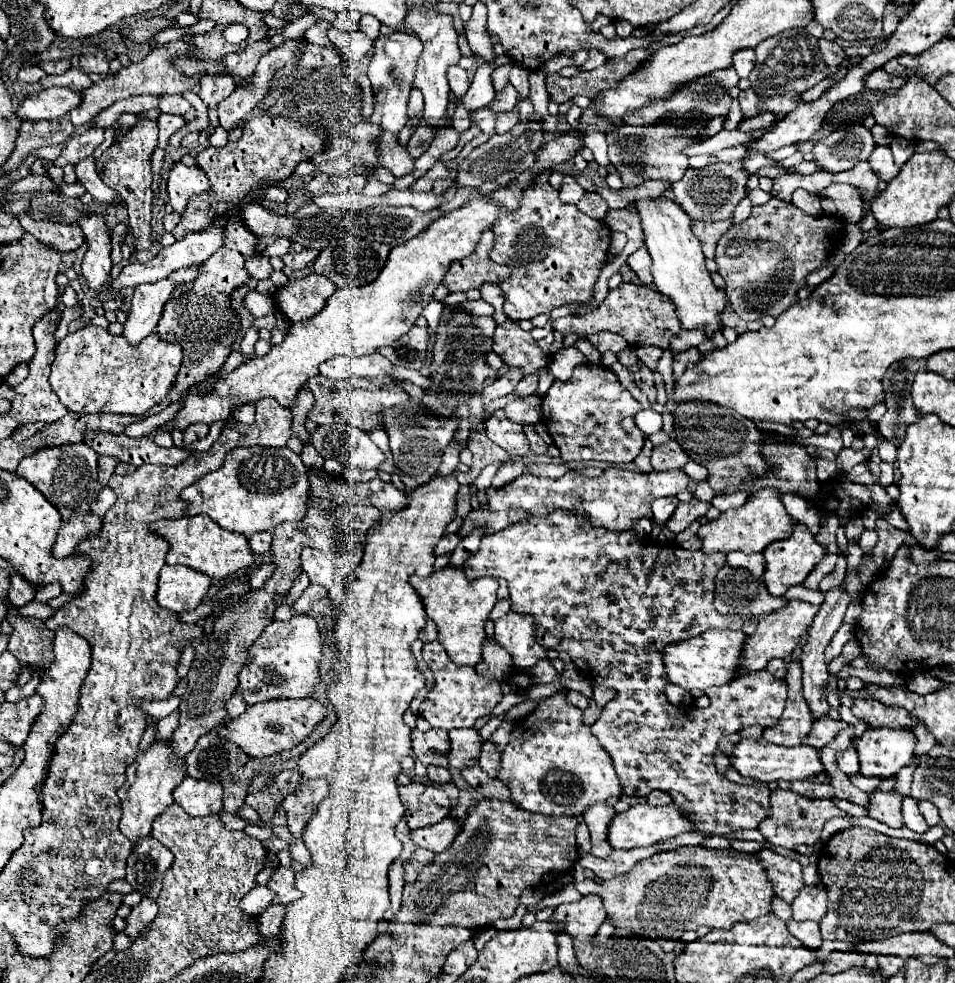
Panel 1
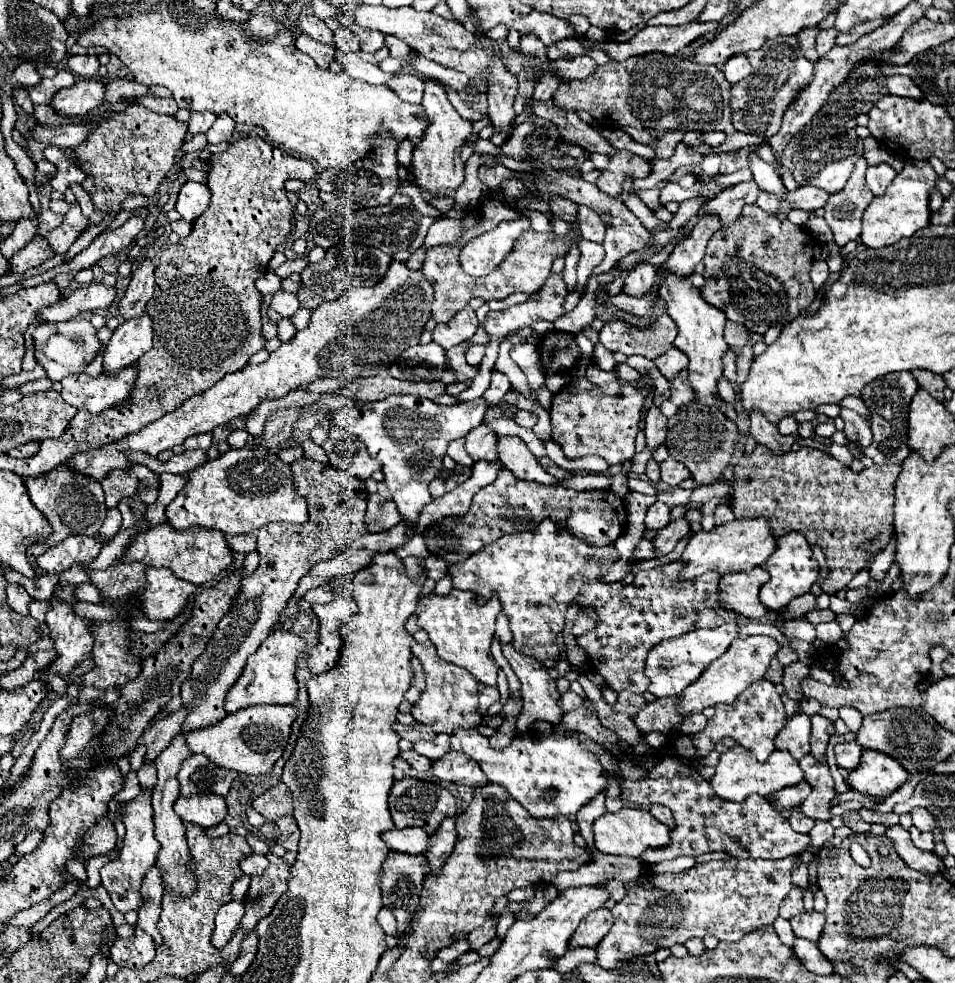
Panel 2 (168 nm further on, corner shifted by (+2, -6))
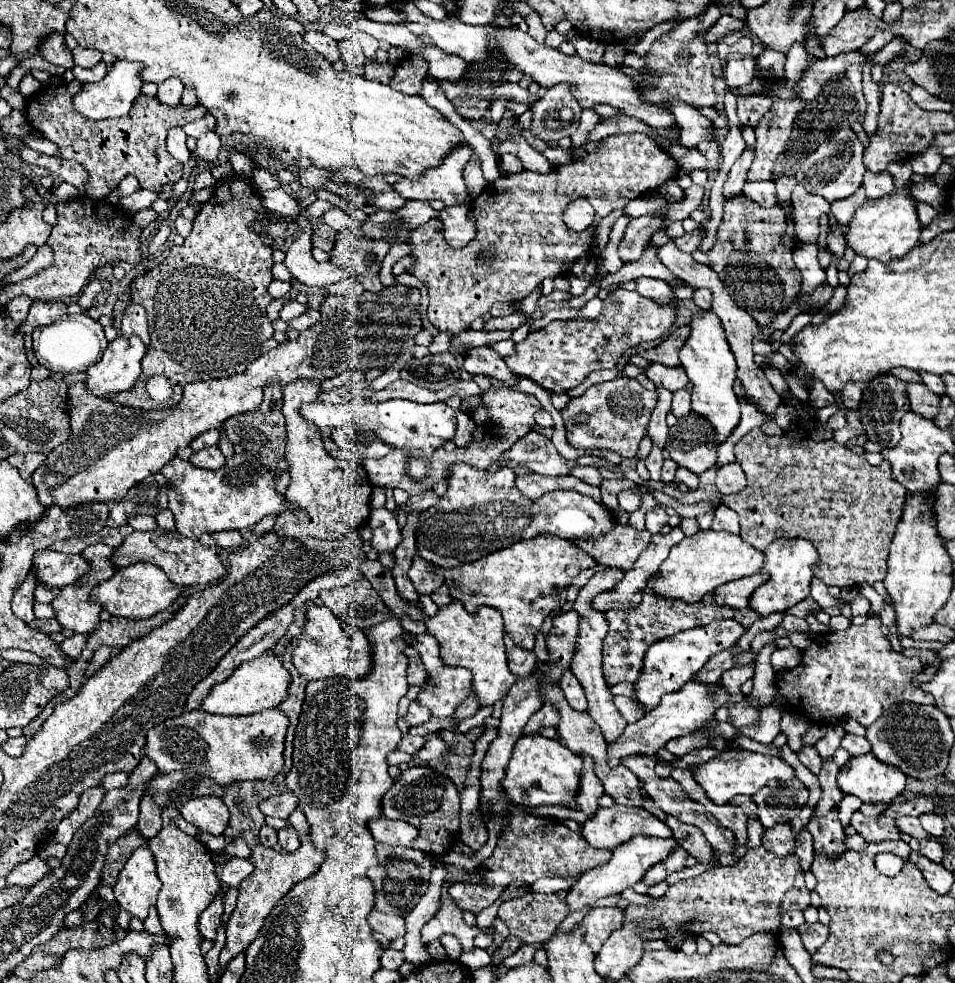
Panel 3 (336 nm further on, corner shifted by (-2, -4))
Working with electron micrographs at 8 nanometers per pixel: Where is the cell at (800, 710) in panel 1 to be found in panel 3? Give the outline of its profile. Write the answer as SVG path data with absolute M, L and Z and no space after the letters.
M804 745L800 751L798 751L798 759L814 773L814 775L818 775L818 771L820 771L820 755L818 755L818 751L812 747L812 745Z

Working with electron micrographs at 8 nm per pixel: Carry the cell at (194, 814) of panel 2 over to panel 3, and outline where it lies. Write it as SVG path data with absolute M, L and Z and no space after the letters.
M196 797L180 807L180 813L186 821L194 823L202 831L212 835L222 835L228 827L228 807L220 797Z

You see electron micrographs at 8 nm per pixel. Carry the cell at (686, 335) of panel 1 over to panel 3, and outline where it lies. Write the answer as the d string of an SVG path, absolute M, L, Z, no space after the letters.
M652 363L646 369L646 375L656 383L656 387L664 387L670 391L678 391L678 389L686 387L686 383L688 383L688 377L686 377L682 365L666 367L662 363Z

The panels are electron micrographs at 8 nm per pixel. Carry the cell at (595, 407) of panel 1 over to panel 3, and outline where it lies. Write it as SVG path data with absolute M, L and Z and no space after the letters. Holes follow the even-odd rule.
M620 377L608 383L600 383L584 391L584 395L570 399L570 403L560 411L568 443L578 451L614 451L622 459L632 459L638 453L638 443L644 437L650 421L650 413L656 405L656 393L644 389L636 379ZM586 415L586 423L576 423L574 417Z

